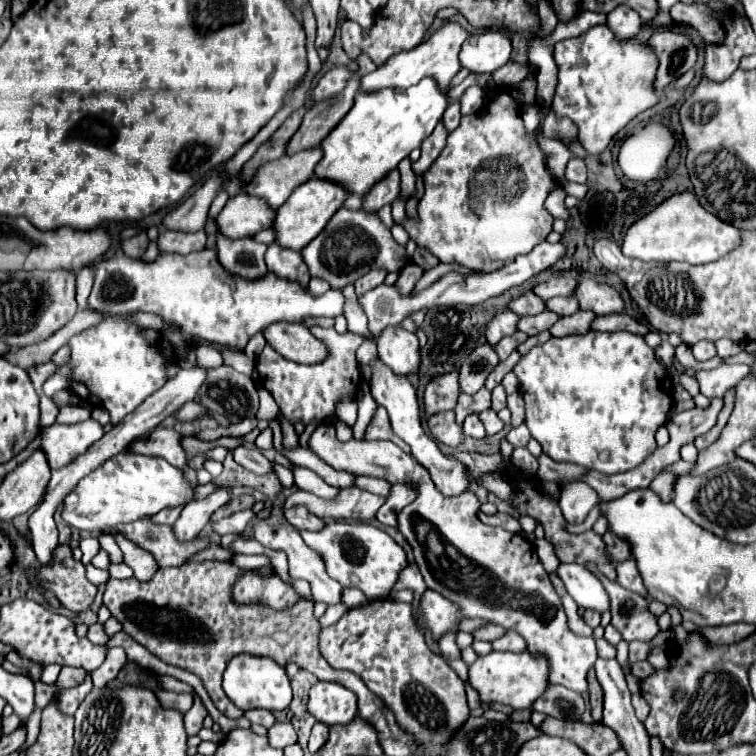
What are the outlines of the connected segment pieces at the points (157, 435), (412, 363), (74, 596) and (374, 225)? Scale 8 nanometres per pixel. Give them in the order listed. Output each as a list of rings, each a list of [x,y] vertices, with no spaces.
[[[156,428],[148,436],[132,442],[128,450],[132,454],[146,454],[146,456],[158,456],[168,460],[172,466],[178,466],[180,470],[186,468],[188,458],[186,450],[182,448],[182,436],[176,430],[170,428]]]
[[[390,326],[376,338],[380,360],[396,374],[416,372],[420,366],[420,348],[416,334],[402,326]]]
[[[58,546],[54,552],[54,562],[38,570],[40,584],[54,592],[64,608],[72,612],[86,610],[94,596],[96,586],[90,584],[84,576],[84,566],[72,558],[70,546]]]
[[[340,208],[324,232],[304,248],[304,262],[308,264],[310,276],[324,278],[332,288],[338,290],[348,282],[364,276],[368,270],[386,268],[388,272],[400,272],[410,264],[406,248],[392,238],[390,230],[380,222],[376,214],[366,214],[362,210],[350,212],[346,208]]]

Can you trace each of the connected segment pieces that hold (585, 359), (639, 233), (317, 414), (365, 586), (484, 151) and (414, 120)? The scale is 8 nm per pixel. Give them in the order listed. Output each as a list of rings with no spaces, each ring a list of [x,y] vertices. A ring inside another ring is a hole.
[[[590,330],[586,334],[550,338],[548,342],[534,346],[528,354],[524,354],[512,372],[516,374],[516,378],[520,382],[520,392],[524,398],[524,408],[526,408],[524,424],[528,426],[532,438],[536,438],[542,444],[544,454],[548,454],[550,458],[554,458],[558,462],[574,462],[584,468],[598,470],[602,474],[618,474],[618,472],[626,472],[626,470],[636,468],[638,464],[642,464],[642,460],[646,460],[646,456],[650,456],[654,452],[654,448],[656,448],[654,434],[666,422],[666,414],[672,408],[672,382],[670,382],[670,378],[666,378],[667,369],[656,362],[654,350],[644,342],[644,338],[638,334],[630,334],[630,332],[594,332],[594,330]]]
[[[684,192],[668,198],[656,210],[634,222],[624,236],[622,254],[638,258],[644,262],[688,262],[688,264],[706,264],[714,262],[740,244],[740,230],[732,224],[726,224],[706,212],[694,194]]]
[[[312,326],[310,330],[318,340],[322,340],[326,344],[326,348],[328,348],[326,360],[322,360],[318,364],[310,364],[310,366],[296,364],[296,362],[284,360],[270,346],[266,346],[256,360],[256,372],[258,372],[264,388],[276,400],[280,412],[290,422],[302,420],[304,424],[308,424],[310,420],[324,420],[326,416],[334,414],[336,400],[346,394],[354,394],[358,390],[360,370],[358,370],[358,362],[356,362],[356,350],[364,342],[362,336],[356,336],[352,332],[338,334],[334,328],[326,330],[320,326]]]
[[[330,522],[326,524],[322,530],[318,532],[300,532],[300,536],[304,538],[304,542],[314,548],[322,560],[326,560],[326,572],[330,578],[338,580],[344,588],[358,588],[366,594],[368,600],[378,600],[378,598],[386,598],[392,590],[392,586],[398,580],[400,570],[408,564],[406,562],[406,554],[404,550],[380,528],[372,526],[372,524],[364,524],[364,522]]]
[[[506,88],[496,92],[498,94],[492,94],[488,100],[488,110],[462,116],[460,126],[448,136],[446,148],[424,174],[426,194],[418,204],[420,220],[416,222],[408,218],[404,222],[410,238],[416,240],[418,246],[426,246],[438,260],[444,264],[460,264],[476,272],[498,270],[506,262],[530,252],[536,244],[546,240],[546,236],[552,232],[554,218],[544,208],[544,200],[546,194],[550,194],[550,188],[560,186],[546,166],[548,156],[540,150],[536,132],[526,134],[516,100]]]
[[[424,78],[406,90],[384,88],[378,92],[358,92],[354,108],[320,144],[324,158],[316,166],[316,176],[334,180],[352,194],[364,196],[378,180],[394,170],[400,160],[422,146],[424,138],[428,138],[442,120],[448,104],[450,98],[440,90],[434,78]]]

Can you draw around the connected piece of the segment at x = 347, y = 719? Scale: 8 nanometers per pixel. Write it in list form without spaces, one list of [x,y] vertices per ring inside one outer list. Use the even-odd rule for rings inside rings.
[[[316,682],[310,688],[308,712],[326,726],[350,724],[358,714],[356,696],[340,684]]]

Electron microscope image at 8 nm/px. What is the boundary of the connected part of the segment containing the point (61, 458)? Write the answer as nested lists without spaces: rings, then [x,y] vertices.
[[[86,420],[80,424],[54,424],[44,428],[42,450],[48,456],[52,470],[66,466],[78,454],[84,454],[96,440],[104,434],[102,426],[96,420]]]

